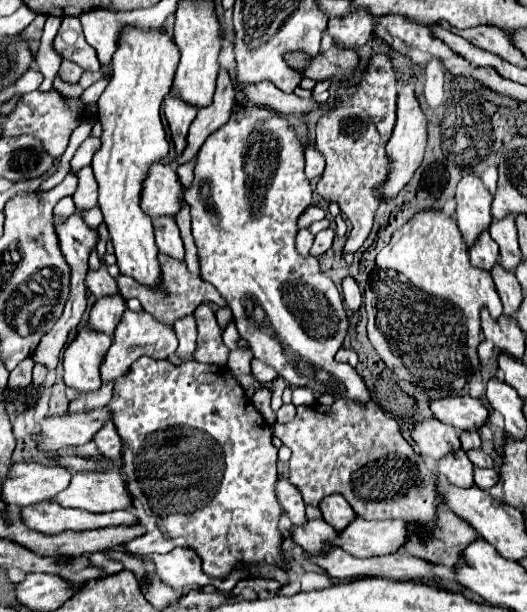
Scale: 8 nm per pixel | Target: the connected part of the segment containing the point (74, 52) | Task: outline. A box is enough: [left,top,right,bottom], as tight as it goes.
[55,18,99,70]

